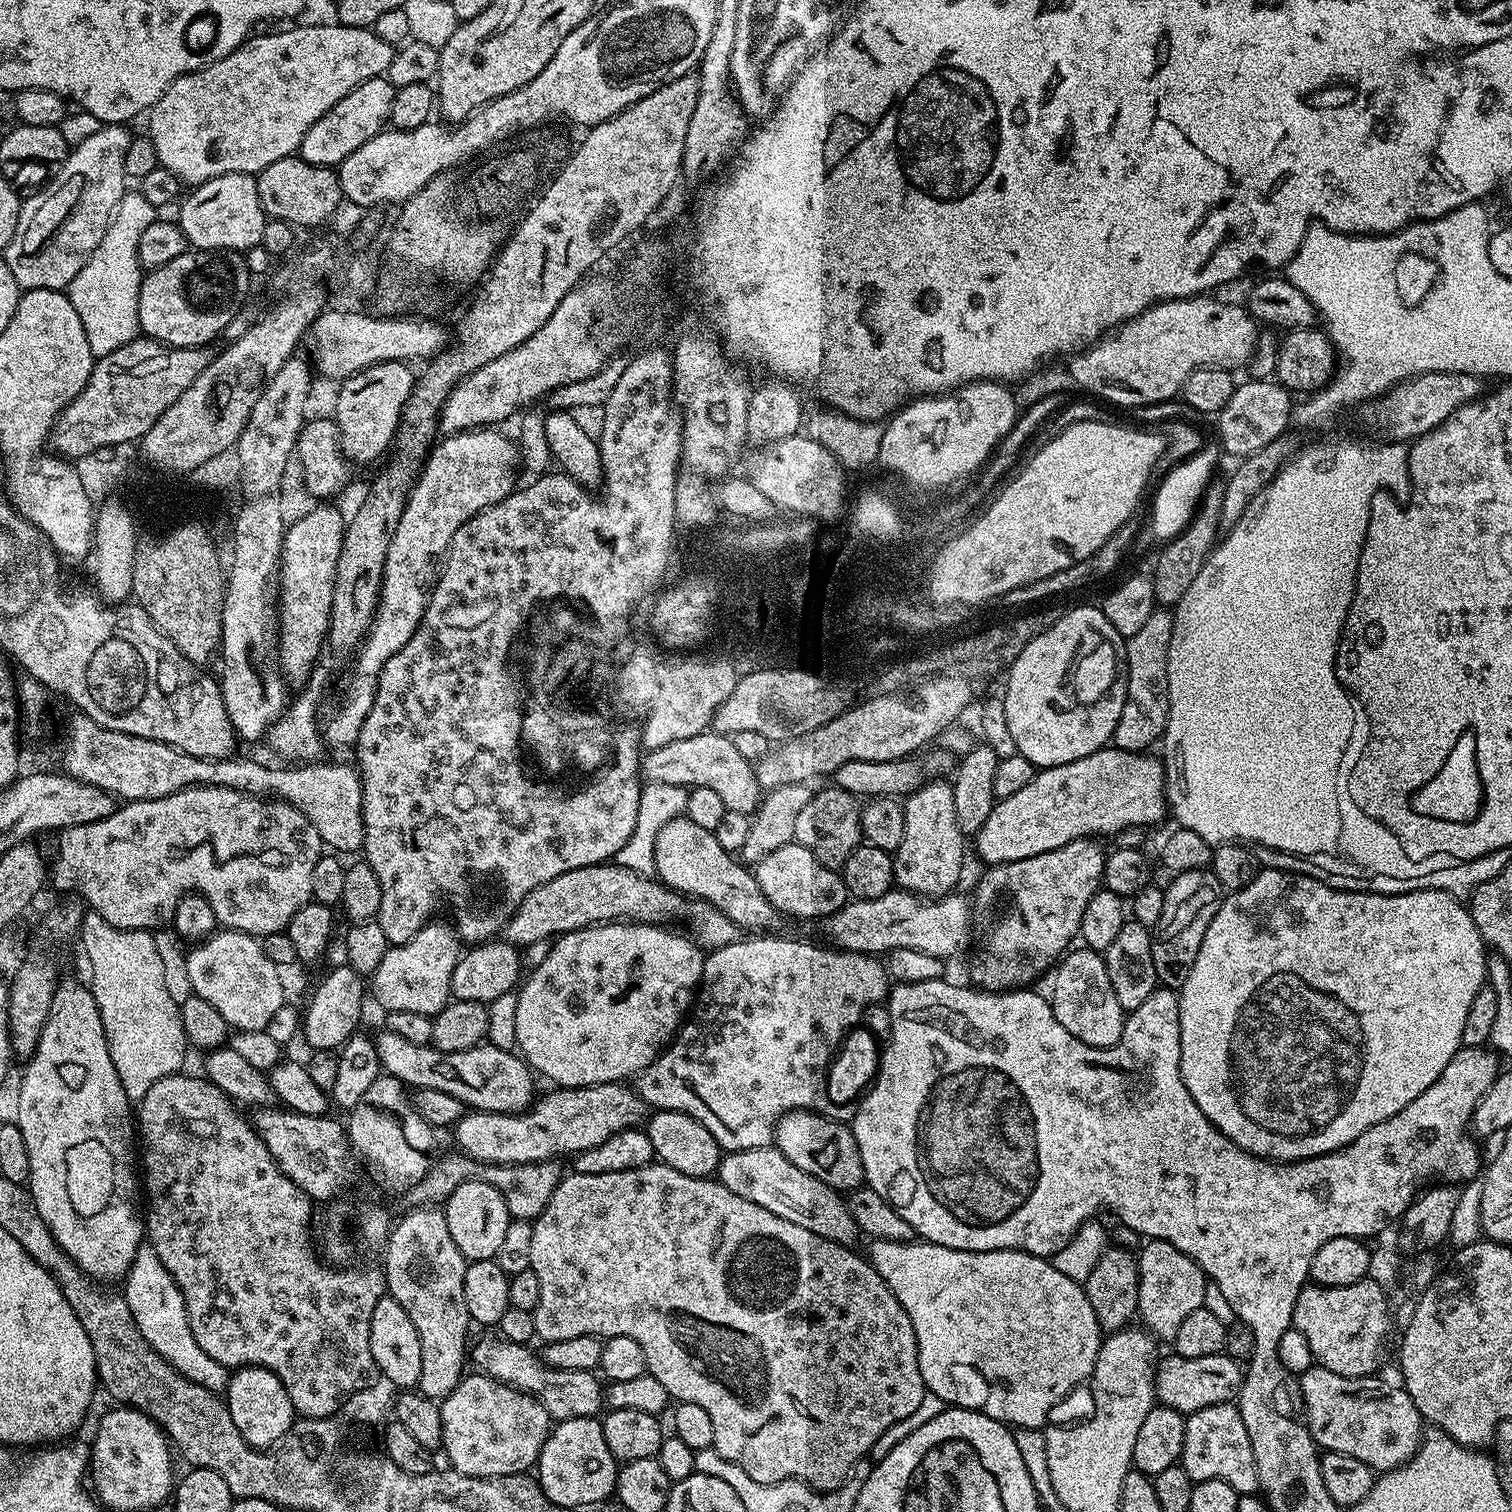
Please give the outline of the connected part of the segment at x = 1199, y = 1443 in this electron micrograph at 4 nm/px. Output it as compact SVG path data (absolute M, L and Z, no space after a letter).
M1235 1403L1206 1406L1197 1412L1189 1412L1186 1416L1186 1434L1179 1463L1190 1474L1193 1482L1197 1480L1221 1480L1230 1482L1234 1490L1241 1494L1252 1494L1257 1491L1256 1463L1254 1462L1254 1446L1250 1442L1250 1434L1246 1434L1246 1422L1242 1422L1242 1414Z

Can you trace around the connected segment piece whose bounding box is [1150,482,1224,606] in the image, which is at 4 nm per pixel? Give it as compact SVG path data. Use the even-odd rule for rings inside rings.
M1210 483L1192 520L1176 537L1161 547L1164 549L1161 550L1160 557L1156 560L1156 569L1150 572L1157 605L1175 606L1182 598L1182 594L1190 590L1190 582L1198 578L1198 570L1202 570L1202 566L1207 562L1212 549L1216 547L1218 537L1222 532L1220 515L1222 514L1223 493L1223 487L1219 483Z

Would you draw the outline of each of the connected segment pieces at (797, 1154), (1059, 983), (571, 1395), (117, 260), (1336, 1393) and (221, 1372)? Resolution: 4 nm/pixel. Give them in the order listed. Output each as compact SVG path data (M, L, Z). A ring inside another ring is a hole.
M788 1110L776 1124L774 1146L794 1166L806 1170L814 1178L826 1182L841 1194L847 1194L865 1183L864 1167L851 1127L839 1120L829 1120L826 1116L807 1110Z
M1087 946L1073 947L1055 965L1050 1003L1058 1022L1091 1048L1112 1048L1122 1038L1126 1013L1110 986L1110 974L1103 955Z
M503 1338L480 1340L470 1352L470 1360L477 1364L479 1371L490 1379L508 1384L526 1395L535 1396L547 1410L553 1421L559 1422L583 1416L599 1417L606 1404L606 1392L595 1371L562 1370L549 1368L543 1359L523 1344L512 1344ZM596 1376L597 1380L596 1381ZM600 1384L601 1388L600 1388Z
M139 190L125 191L120 204L112 213L102 242L98 250L78 270L78 274L68 283L66 295L69 302L78 310L82 318L82 330L86 330L86 342L90 342L93 357L114 354L122 346L141 335L138 322L138 294L142 269L138 262L138 242L150 222L158 219L158 209L150 206Z
M1314 1366L1301 1376L1302 1416L1310 1434L1324 1452L1350 1454L1358 1462L1366 1462L1373 1473L1393 1472L1407 1464L1420 1449L1422 1417L1418 1406L1403 1388L1379 1380L1379 1375L1346 1378L1330 1370Z
M141 1243L124 1286L125 1288L122 1288L124 1301L130 1306L130 1314L134 1314L134 1322L138 1322L138 1330L142 1330L142 1338L150 1342L153 1350L166 1363L174 1366L178 1374L190 1378L190 1382L196 1382L198 1386L204 1386L211 1392L223 1393L228 1387L229 1369L214 1362L214 1358L210 1358L210 1354L206 1354L202 1346L198 1346L190 1328L182 1290L174 1282L170 1270L162 1266L162 1258L158 1258L151 1243Z

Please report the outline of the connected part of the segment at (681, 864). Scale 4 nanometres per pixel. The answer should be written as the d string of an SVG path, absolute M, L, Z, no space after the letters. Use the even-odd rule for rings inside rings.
M675 816L662 830L654 842L654 862L656 863L655 875L661 884L667 884L674 892L681 893L689 898L704 900L713 904L726 918L730 918L737 927L756 928L752 930L772 930L778 919L778 913L773 904L762 894L762 886L758 886L755 875L733 853L722 850L715 832L702 830L695 822L690 822L688 817Z

